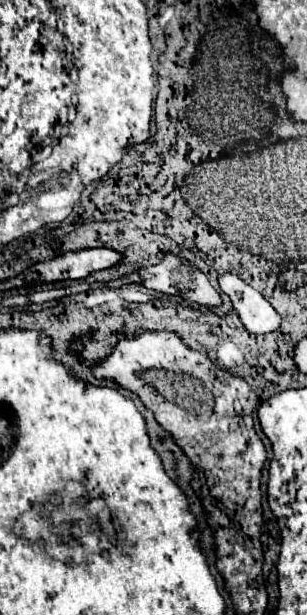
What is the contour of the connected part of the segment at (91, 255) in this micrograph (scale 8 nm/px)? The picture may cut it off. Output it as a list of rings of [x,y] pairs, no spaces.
[[[85,248],[77,252],[65,252],[53,260],[39,262],[31,272],[39,272],[39,282],[59,282],[59,280],[79,280],[91,272],[115,266],[123,256],[109,248]]]

